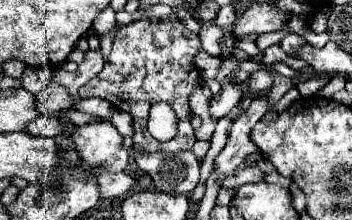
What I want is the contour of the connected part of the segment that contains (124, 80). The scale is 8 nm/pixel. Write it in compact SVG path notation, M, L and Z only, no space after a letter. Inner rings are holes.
M138 20L130 22L126 26L120 26L114 42L112 52L108 56L108 62L104 64L104 70L94 76L88 86L82 86L78 90L80 98L102 98L110 102L116 110L128 112L134 118L134 150L136 152L182 152L192 150L196 136L194 128L190 124L192 112L190 112L190 94L194 86L200 82L198 68L194 64L196 54L202 50L200 38L196 32L190 32L184 28L182 22L174 20ZM154 102L168 102L176 116L178 116L178 134L170 142L158 142L150 136L146 122L148 112Z

